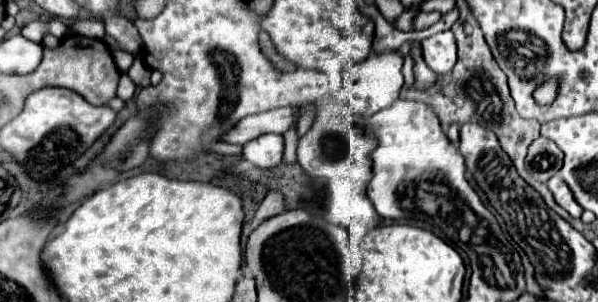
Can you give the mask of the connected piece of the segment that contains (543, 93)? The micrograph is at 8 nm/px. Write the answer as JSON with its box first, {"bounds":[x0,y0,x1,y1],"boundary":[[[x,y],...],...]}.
{"bounds":[532,78,558,104],"boundary":[[[550,78],[546,82],[542,82],[540,86],[536,86],[536,92],[532,94],[532,98],[536,100],[536,104],[552,104],[556,100],[558,94],[558,78]]]}

